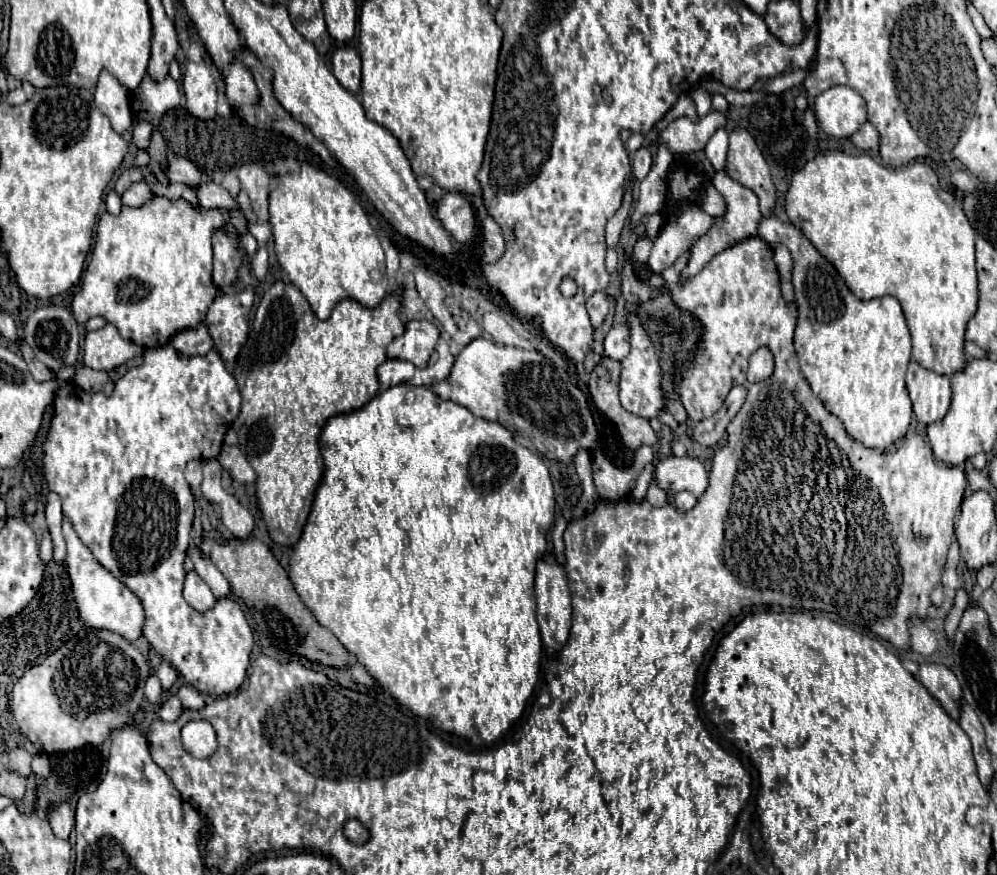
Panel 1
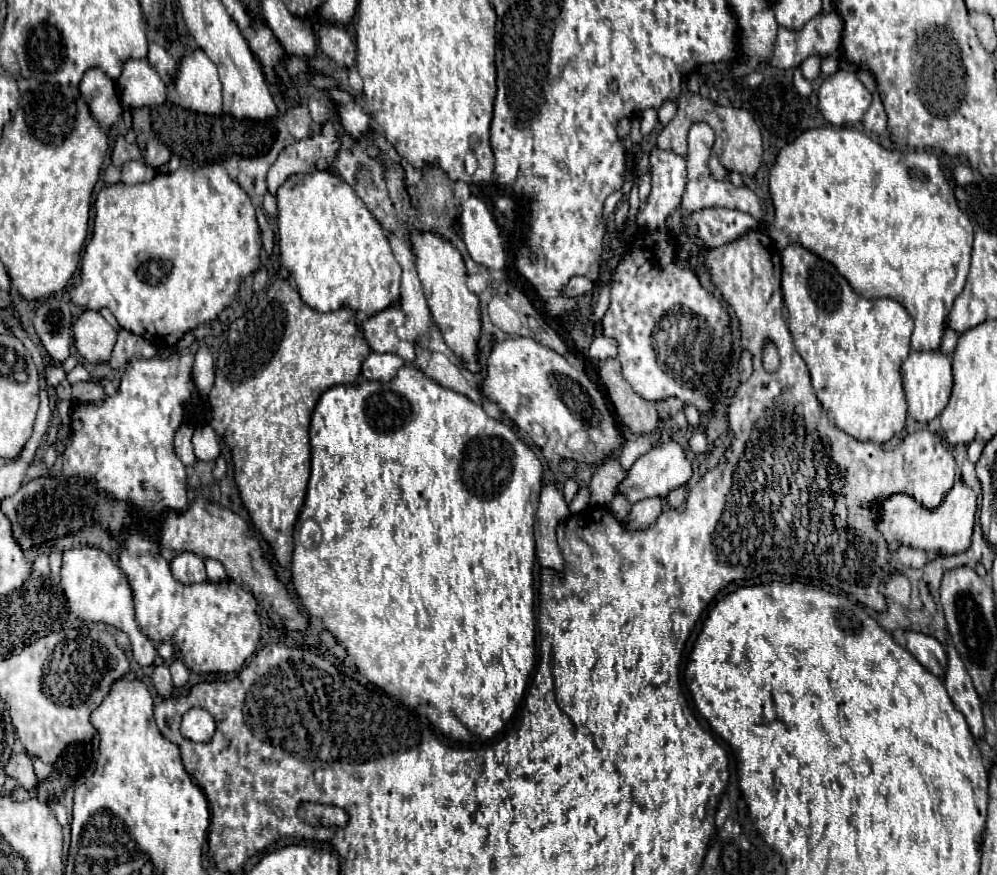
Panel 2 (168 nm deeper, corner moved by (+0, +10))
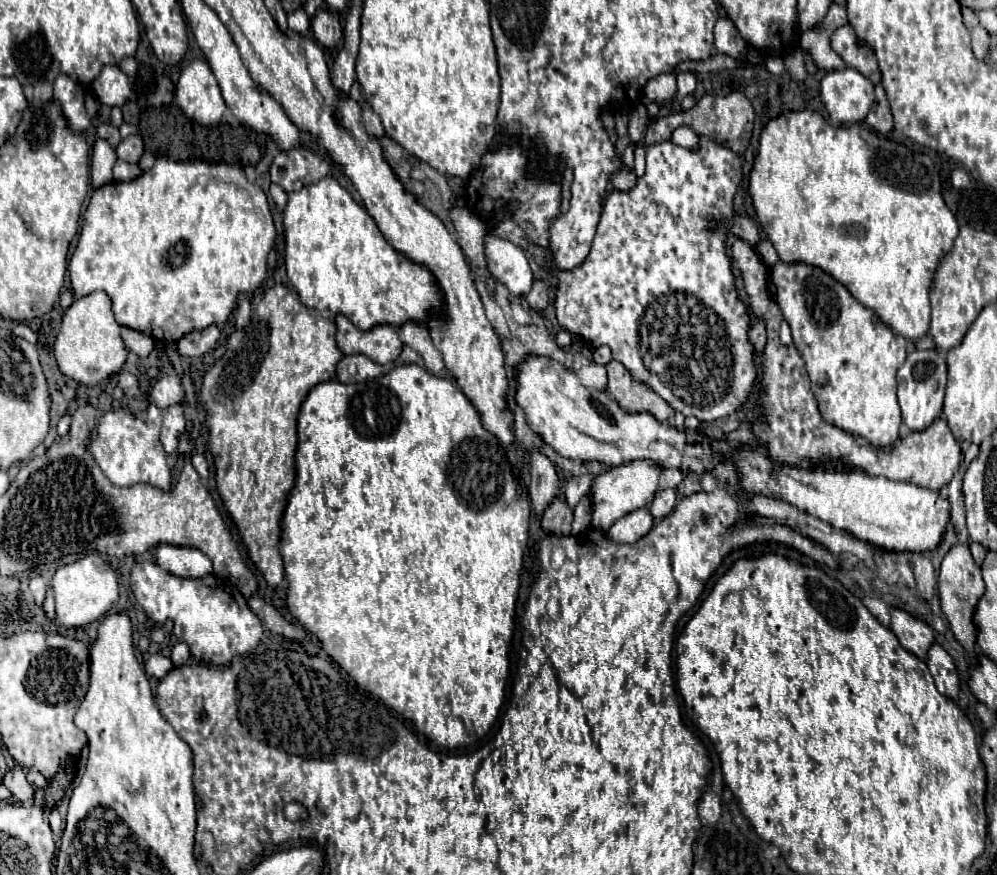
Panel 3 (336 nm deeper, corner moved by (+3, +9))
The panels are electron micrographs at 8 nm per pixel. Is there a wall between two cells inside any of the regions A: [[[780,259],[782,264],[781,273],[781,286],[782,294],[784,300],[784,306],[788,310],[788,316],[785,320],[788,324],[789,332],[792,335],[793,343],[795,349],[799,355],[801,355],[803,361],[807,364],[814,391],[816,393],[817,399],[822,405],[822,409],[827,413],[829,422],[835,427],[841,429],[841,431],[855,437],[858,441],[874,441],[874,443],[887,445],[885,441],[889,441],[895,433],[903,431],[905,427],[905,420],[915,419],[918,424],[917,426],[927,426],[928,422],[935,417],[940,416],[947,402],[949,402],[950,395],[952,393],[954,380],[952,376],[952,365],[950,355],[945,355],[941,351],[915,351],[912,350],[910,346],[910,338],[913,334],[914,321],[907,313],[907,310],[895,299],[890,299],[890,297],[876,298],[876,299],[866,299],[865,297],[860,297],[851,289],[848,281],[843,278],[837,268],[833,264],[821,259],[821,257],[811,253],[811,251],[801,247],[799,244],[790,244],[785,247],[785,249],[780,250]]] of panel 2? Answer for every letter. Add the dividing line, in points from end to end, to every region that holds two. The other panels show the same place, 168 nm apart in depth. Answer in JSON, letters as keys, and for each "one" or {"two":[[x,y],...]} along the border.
{"A":{"two":[[911,349],[900,364],[899,370],[901,386],[906,400],[906,415],[909,418]]}}

